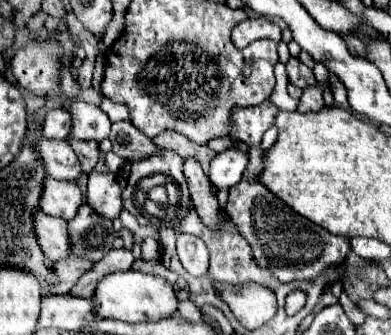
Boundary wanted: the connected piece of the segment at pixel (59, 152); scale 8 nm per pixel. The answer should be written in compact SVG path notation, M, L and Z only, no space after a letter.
M42 138L36 144L36 152L44 160L48 176L66 182L76 182L82 176L82 166L66 140Z

